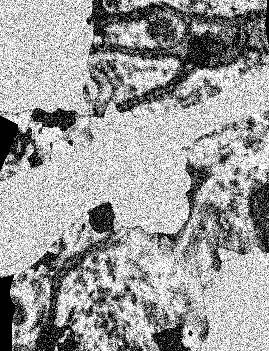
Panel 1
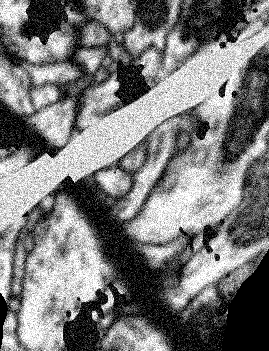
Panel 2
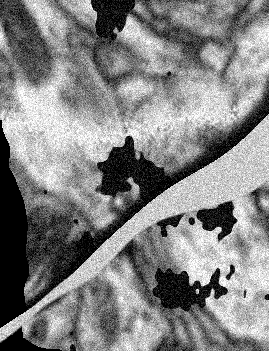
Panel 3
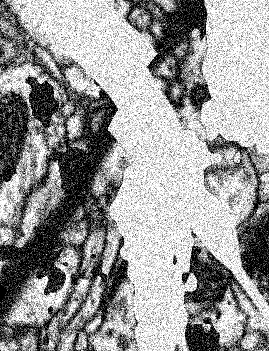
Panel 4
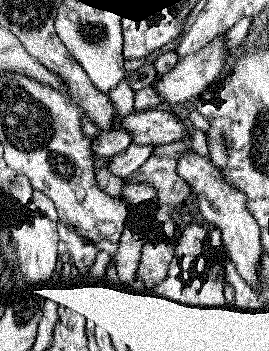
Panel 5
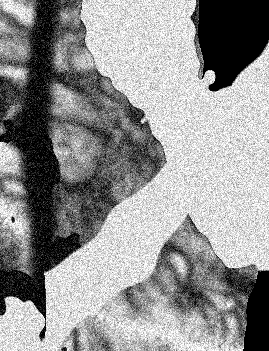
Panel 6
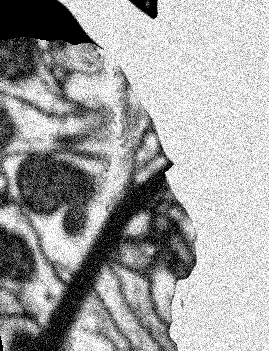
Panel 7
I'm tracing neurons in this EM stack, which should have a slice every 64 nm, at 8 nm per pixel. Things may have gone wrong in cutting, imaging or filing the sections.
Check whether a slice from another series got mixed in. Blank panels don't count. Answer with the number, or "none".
1

